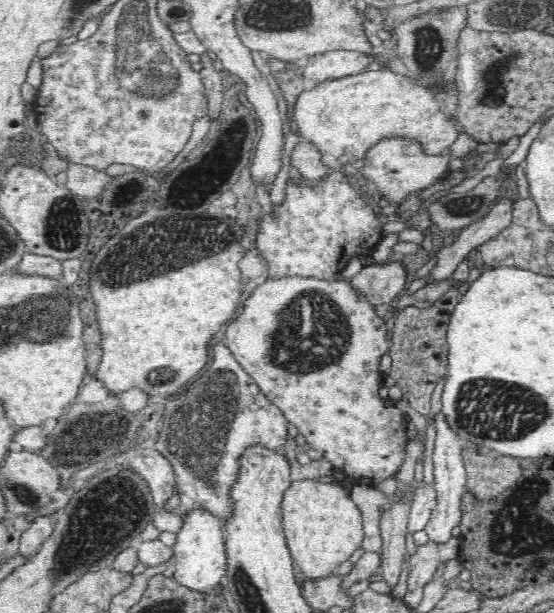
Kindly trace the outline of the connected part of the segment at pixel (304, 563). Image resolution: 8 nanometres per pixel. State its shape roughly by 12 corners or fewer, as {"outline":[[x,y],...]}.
{"outline":[[294,480],[280,529],[304,579],[362,544],[346,485]]}

